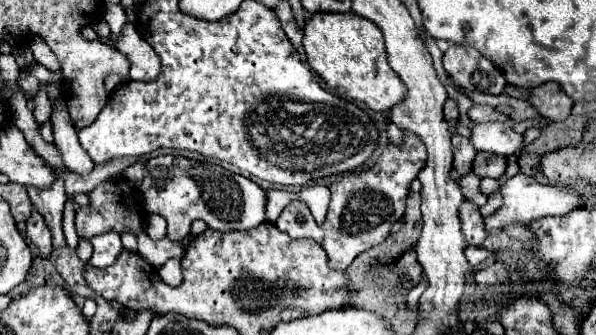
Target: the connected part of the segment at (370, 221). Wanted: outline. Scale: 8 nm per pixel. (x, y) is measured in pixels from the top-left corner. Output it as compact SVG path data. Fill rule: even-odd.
M404 132L404 148L396 148L394 144L390 144L372 168L358 174L348 174L330 186L332 200L326 220L322 224L316 224L308 206L300 200L292 200L274 224L290 238L316 240L326 250L330 268L344 272L360 252L370 250L372 246L384 242L390 236L392 224L404 216L408 186L422 166L424 148L420 148L420 140ZM298 216L304 216L304 222L298 222Z

